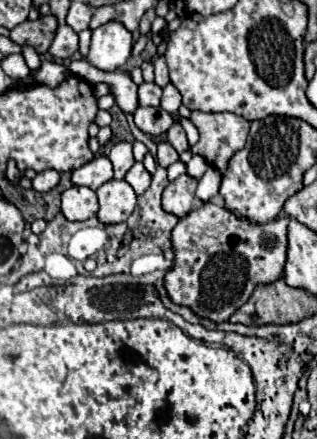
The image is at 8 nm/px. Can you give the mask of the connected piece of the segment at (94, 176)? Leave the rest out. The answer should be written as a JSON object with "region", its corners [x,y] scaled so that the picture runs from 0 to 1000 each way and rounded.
{"region":[[[303,355],[278,374],[240,383],[227,392],[227,415],[240,424],[278,424],[290,433],[309,433],[328,415],[353,410],[353,401],[360,401],[360,392],[353,392],[347,360],[341,355]]]}

